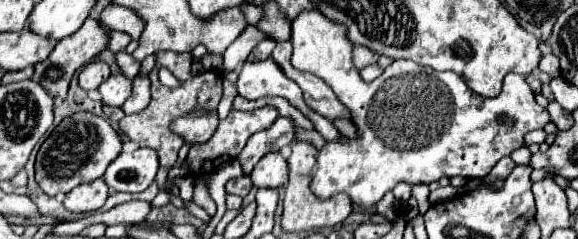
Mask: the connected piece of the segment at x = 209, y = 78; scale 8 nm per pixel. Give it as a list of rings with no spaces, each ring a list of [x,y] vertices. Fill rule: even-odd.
[[[158,52],[156,54],[156,66],[150,72],[150,92],[152,92],[152,100],[150,104],[138,112],[138,114],[130,114],[124,116],[120,120],[120,130],[134,142],[138,142],[140,146],[148,146],[152,150],[158,152],[160,158],[160,166],[174,166],[176,158],[178,158],[178,150],[182,148],[182,138],[178,138],[176,134],[172,134],[168,130],[170,122],[184,116],[186,112],[190,112],[192,108],[204,108],[204,110],[216,110],[220,98],[222,98],[222,76],[214,70],[210,72],[202,72],[198,76],[190,74],[190,66],[192,66],[192,54],[178,54],[178,52]],[[166,66],[172,70],[172,74],[180,80],[180,88],[166,88],[160,84],[158,80],[158,68]]]

